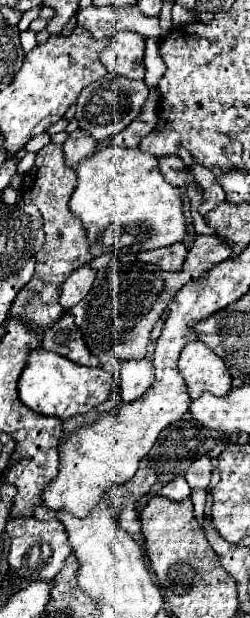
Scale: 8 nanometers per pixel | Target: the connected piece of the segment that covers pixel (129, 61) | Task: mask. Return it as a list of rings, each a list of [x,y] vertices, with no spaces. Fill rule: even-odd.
[[[118,31],[100,55],[108,71],[144,81],[144,37],[134,31]]]

